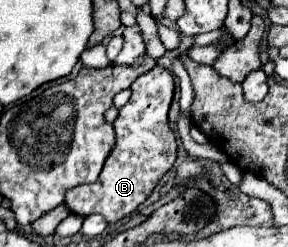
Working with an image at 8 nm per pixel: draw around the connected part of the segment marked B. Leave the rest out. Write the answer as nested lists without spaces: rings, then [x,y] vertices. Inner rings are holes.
[[[163,66],[151,68],[131,84],[131,100],[119,110],[119,118],[113,128],[117,144],[109,154],[101,176],[93,184],[75,186],[65,194],[65,206],[79,216],[101,214],[109,224],[119,222],[131,214],[141,202],[149,198],[159,178],[175,162],[177,140],[167,124],[167,112],[173,98],[173,74]]]

